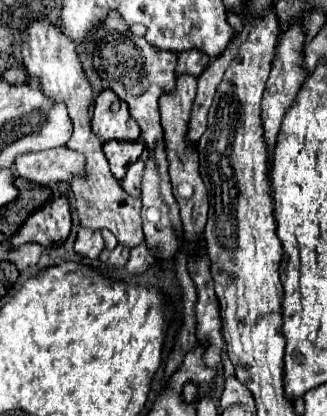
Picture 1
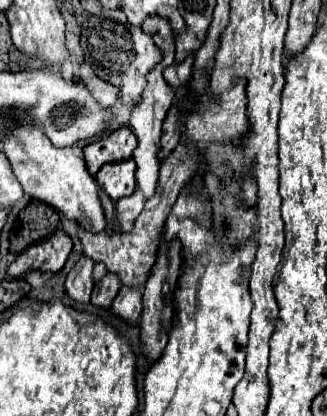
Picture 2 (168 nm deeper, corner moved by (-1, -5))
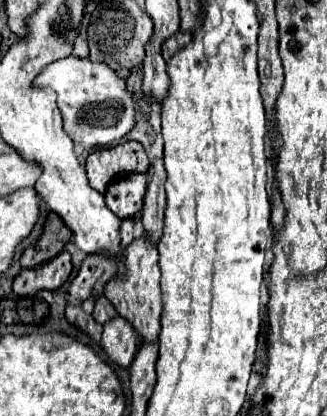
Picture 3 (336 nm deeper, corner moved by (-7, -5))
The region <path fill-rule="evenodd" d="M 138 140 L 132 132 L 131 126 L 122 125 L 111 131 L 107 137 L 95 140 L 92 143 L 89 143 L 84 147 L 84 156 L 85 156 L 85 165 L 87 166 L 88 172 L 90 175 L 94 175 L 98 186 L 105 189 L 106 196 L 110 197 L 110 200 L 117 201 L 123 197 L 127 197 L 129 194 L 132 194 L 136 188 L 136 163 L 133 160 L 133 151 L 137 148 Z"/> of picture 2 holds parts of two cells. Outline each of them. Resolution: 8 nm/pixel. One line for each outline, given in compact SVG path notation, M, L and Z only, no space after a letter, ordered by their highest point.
M122 125L107 137L95 140L84 147L85 165L90 175L96 175L101 166L132 158L138 140L131 126Z
M133 158L101 166L94 175L98 186L105 189L110 200L117 201L132 194L136 188L136 163Z

